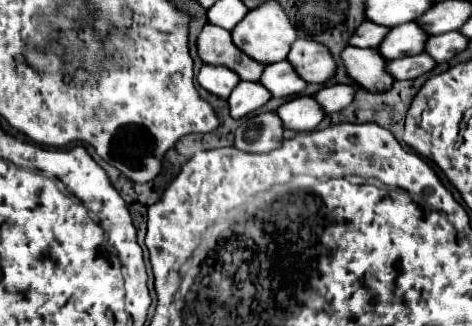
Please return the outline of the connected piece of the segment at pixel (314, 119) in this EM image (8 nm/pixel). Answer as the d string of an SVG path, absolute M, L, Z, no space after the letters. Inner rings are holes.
M311 95L289 99L277 109L277 113L283 125L293 131L313 131L325 117L325 111L321 111L321 105L317 105L317 99Z

